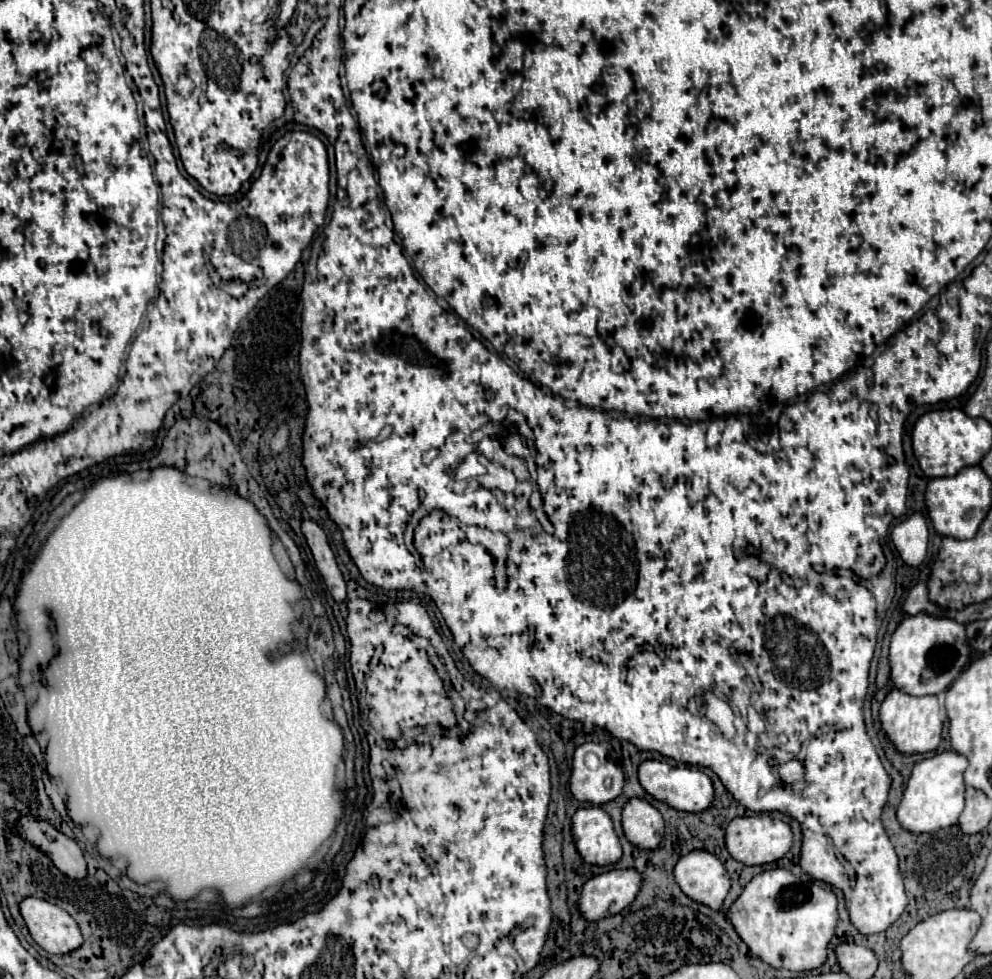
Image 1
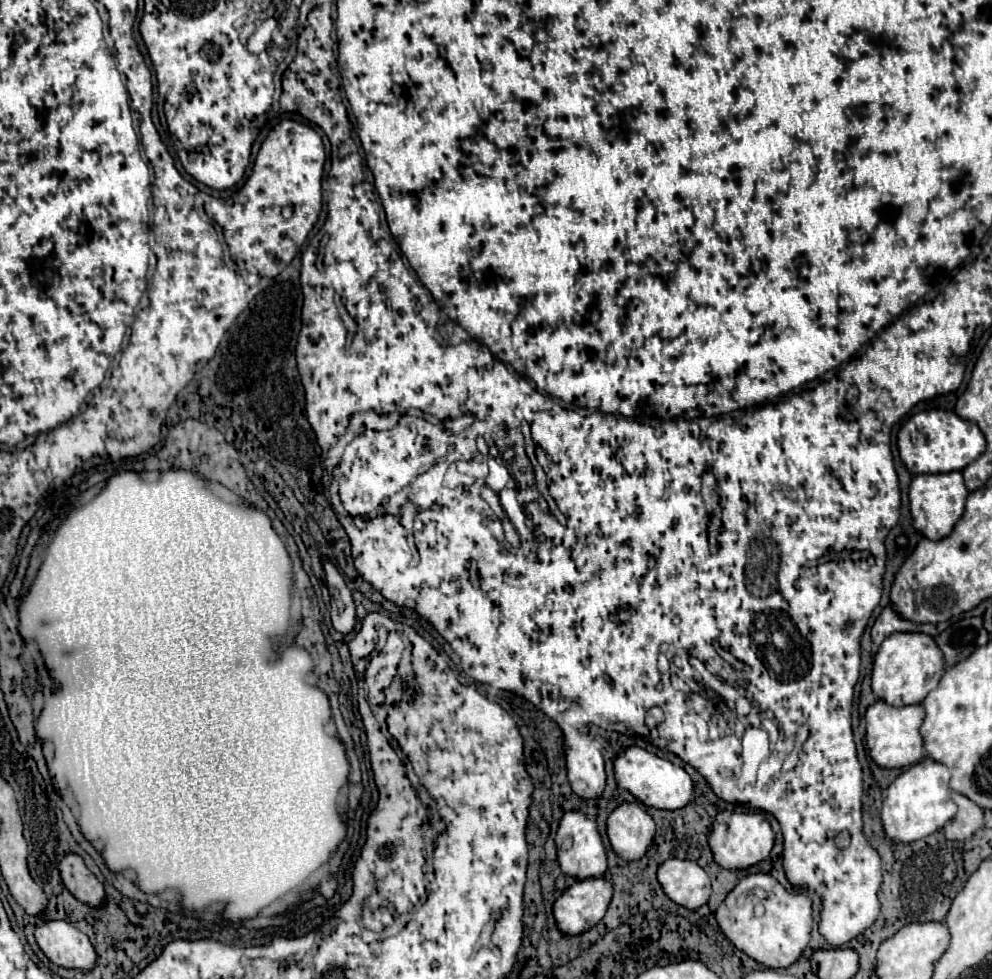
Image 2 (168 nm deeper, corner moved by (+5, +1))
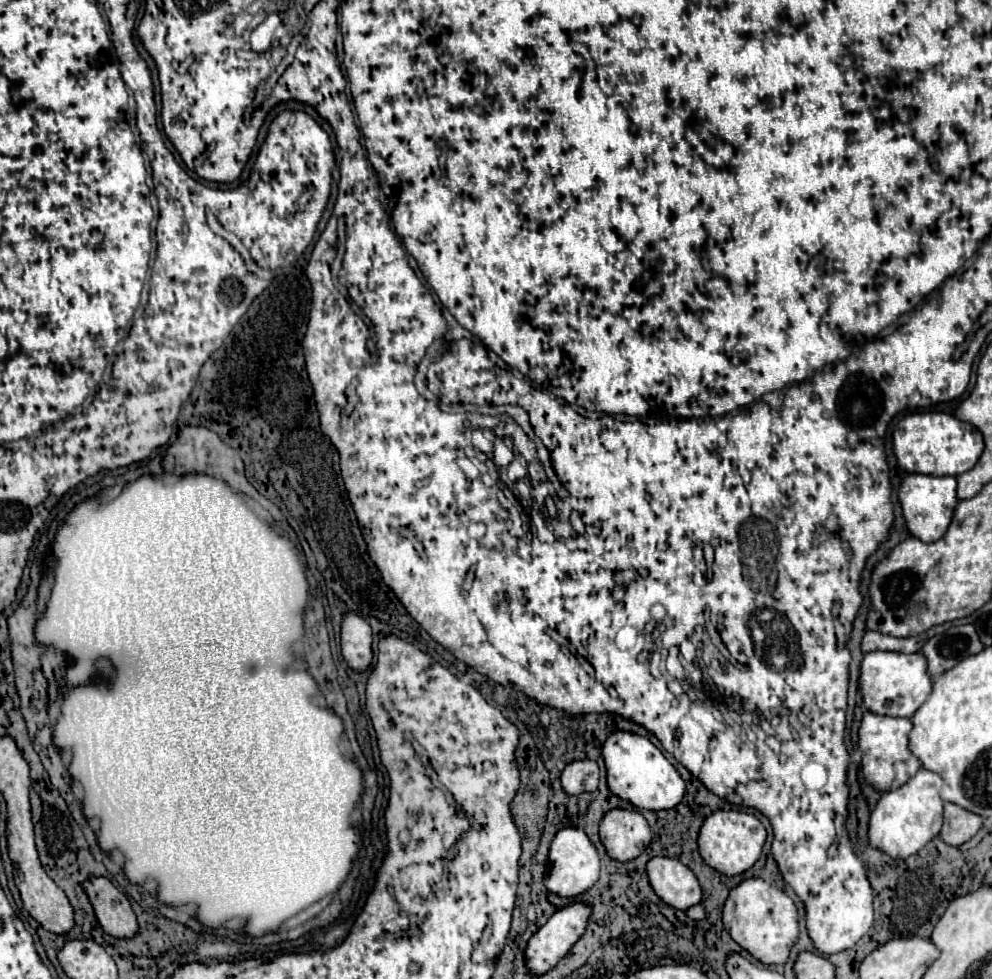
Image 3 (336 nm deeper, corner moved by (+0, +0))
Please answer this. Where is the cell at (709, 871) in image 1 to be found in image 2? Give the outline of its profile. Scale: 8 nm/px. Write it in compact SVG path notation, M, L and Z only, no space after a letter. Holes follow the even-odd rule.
M669 858L659 866L657 878L665 890L665 894L691 910L705 906L711 898L711 876L691 860Z

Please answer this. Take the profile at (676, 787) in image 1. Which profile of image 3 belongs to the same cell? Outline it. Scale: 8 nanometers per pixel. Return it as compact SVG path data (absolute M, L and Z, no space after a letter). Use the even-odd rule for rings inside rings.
M612 731L602 743L602 757L606 763L608 789L624 801L630 801L638 809L672 809L676 807L686 791L684 779L672 767L672 763L662 755L662 751L650 743L646 737L628 731Z

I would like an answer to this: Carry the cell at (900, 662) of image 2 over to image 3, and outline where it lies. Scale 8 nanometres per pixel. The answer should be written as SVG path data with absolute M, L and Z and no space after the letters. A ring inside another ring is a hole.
M890 651L866 653L860 665L858 691L868 711L876 715L910 719L932 693L932 679L926 671L926 659L920 653L912 655Z

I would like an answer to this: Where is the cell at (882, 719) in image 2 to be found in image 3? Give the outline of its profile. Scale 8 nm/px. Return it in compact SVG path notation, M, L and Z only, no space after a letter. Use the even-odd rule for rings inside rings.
M864 713L860 731L858 731L858 747L862 751L862 777L876 791L892 791L904 785L914 773L920 769L920 761L908 751L908 733L912 731L910 719L902 717L886 717Z

